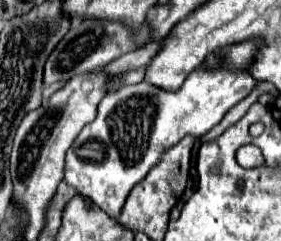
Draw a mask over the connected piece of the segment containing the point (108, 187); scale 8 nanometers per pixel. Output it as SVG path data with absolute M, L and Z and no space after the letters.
M258 40L226 48L224 62L214 58L214 66L190 74L176 92L150 86L148 82L108 92L98 104L94 122L80 132L68 150L64 180L88 196L110 218L118 218L130 190L146 178L166 150L176 146L184 136L200 138L210 132L232 106L254 90L258 82L250 76L248 68L258 48Z

